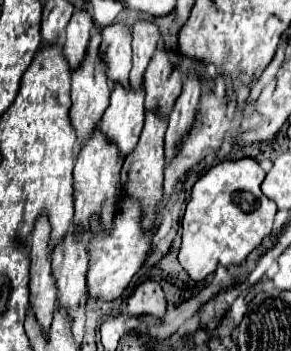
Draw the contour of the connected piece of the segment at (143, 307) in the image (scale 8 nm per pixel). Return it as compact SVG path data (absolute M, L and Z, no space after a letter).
M144 281L140 283L134 293L128 297L126 305L130 315L154 315L164 317L166 313L166 299L164 291L156 281Z

